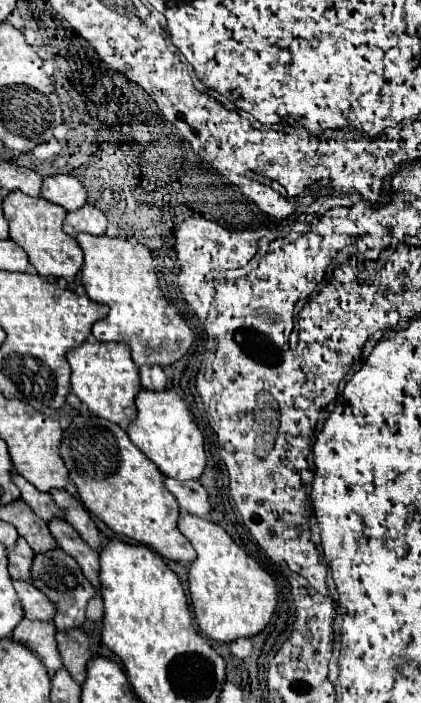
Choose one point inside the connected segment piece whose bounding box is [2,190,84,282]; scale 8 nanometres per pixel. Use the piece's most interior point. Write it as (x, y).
(36, 224)

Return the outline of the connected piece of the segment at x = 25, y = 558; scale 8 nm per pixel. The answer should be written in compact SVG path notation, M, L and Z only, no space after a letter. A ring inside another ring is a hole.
M18 538L18 544L8 550L8 572L12 578L30 580L30 564L34 558L34 550L28 546L24 538Z

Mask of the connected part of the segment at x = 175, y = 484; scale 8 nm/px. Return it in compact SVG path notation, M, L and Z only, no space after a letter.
M166 478L164 486L168 492L174 494L174 498L178 500L182 510L186 510L194 516L206 516L210 512L208 494L198 480L182 482L182 480L174 480L174 478Z

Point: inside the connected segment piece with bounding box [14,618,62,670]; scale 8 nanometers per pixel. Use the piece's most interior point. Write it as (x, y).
(39, 636)

